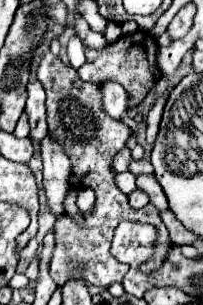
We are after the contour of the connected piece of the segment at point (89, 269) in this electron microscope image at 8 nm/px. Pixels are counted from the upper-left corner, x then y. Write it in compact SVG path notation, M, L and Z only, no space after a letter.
M50 51L42 55L42 61L38 65L38 81L46 89L46 109L48 109L48 129L64 149L68 149L68 155L72 157L72 187L90 187L96 191L96 203L88 213L82 213L84 221L76 223L70 215L60 217L54 225L56 233L56 249L50 261L50 275L52 279L62 287L62 283L74 275L76 271L82 271L82 277L96 287L108 287L110 283L120 283L122 277L128 271L128 265L116 261L110 255L110 243L114 237L114 229L122 221L140 221L140 223L152 223L156 225L158 237L156 237L156 250L154 257L140 265L144 273L152 273L160 267L160 261L164 261L164 253L172 247L168 229L160 219L160 213L154 205L146 205L144 209L132 211L128 205L128 197L116 189L114 183L114 171L110 169L114 155L124 149L126 139L132 137L130 129L108 117L104 109L100 107L100 89L96 83L84 83L80 77L76 77L76 71L68 65L64 65L56 55Z

